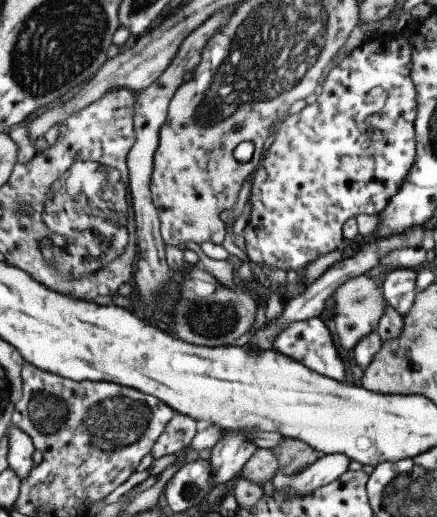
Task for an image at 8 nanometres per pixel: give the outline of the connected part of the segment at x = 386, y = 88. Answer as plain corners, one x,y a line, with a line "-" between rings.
378,33
375,39
363,42
357,48
345,56
345,60
341,60
337,64
337,68
327,71
327,78
323,83
323,91
317,97
316,102
307,104
300,112
289,115
280,124
275,141
265,151
265,158
259,163
259,167
252,172
253,180
251,180
250,199
247,200
251,211
247,218
243,236
245,238
248,262
255,266
265,264
269,268
277,268
277,270
301,270
305,268
309,262
317,260
319,256
324,256
327,252
340,249
345,245
342,233
343,224
351,217
359,216
359,214
378,214
389,204
392,196
397,194
397,190
401,188
403,180
407,178
413,162
415,162
415,127
414,122
417,112
417,93
412,82
411,76
411,45
409,41
400,34

